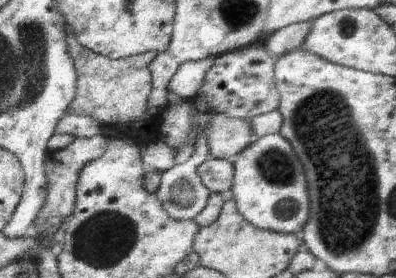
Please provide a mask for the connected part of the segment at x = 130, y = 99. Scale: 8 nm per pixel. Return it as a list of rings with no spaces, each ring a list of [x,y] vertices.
[[[67,25],[65,26],[65,32],[68,53],[69,56],[72,56],[77,73],[77,92],[75,93],[72,103],[67,107],[66,113],[79,116],[87,115],[106,126],[134,128],[130,133],[124,133],[124,136],[134,136],[137,132],[146,134],[146,129],[153,119],[153,117],[148,114],[148,96],[152,91],[152,74],[149,72],[148,66],[157,54],[148,52],[120,59],[110,59],[109,57],[91,52],[88,48],[81,46]]]

